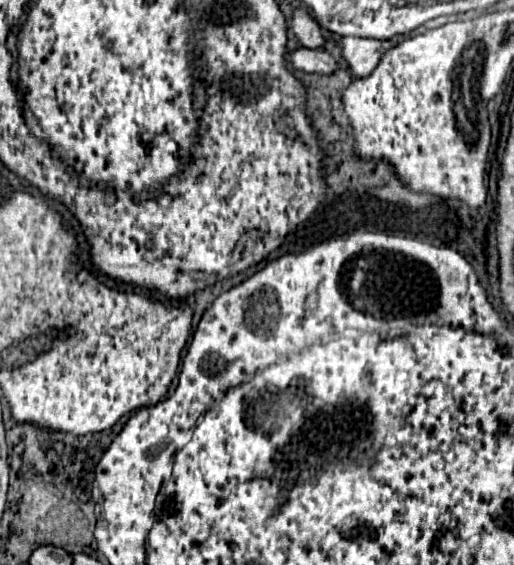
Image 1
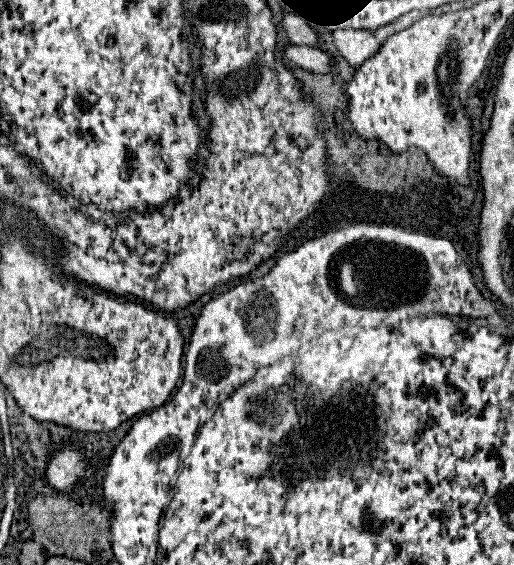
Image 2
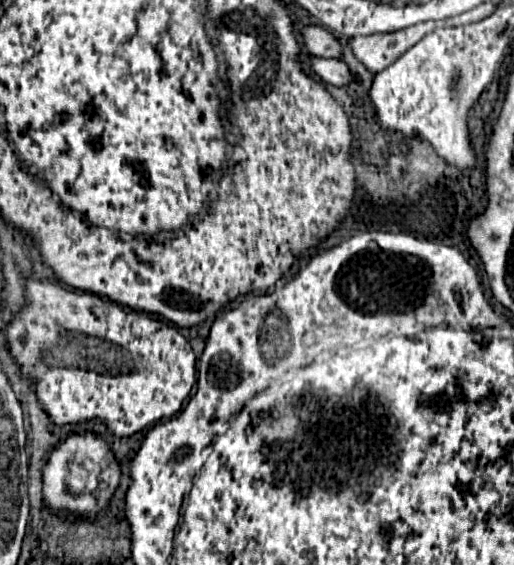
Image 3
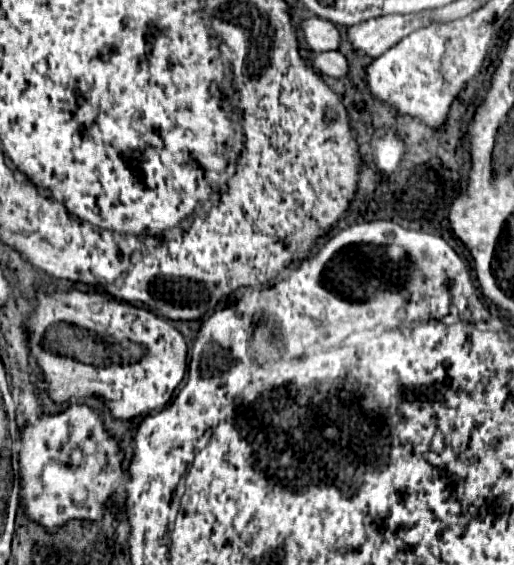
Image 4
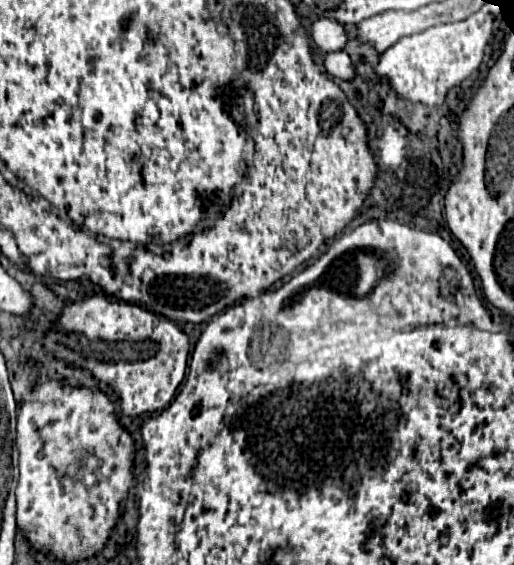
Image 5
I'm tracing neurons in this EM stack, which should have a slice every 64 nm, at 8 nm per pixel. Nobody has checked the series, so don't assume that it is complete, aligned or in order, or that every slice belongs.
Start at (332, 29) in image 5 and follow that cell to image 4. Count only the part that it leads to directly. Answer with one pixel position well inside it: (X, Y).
(322, 36)

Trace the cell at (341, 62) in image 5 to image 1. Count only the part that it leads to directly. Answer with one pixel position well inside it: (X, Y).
(305, 61)

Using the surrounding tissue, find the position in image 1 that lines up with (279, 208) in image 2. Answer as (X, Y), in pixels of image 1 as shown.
(288, 211)

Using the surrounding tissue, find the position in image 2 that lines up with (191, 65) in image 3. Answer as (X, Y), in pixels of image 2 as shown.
(180, 56)

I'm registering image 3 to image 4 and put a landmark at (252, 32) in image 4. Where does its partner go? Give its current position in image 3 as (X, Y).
(263, 41)

